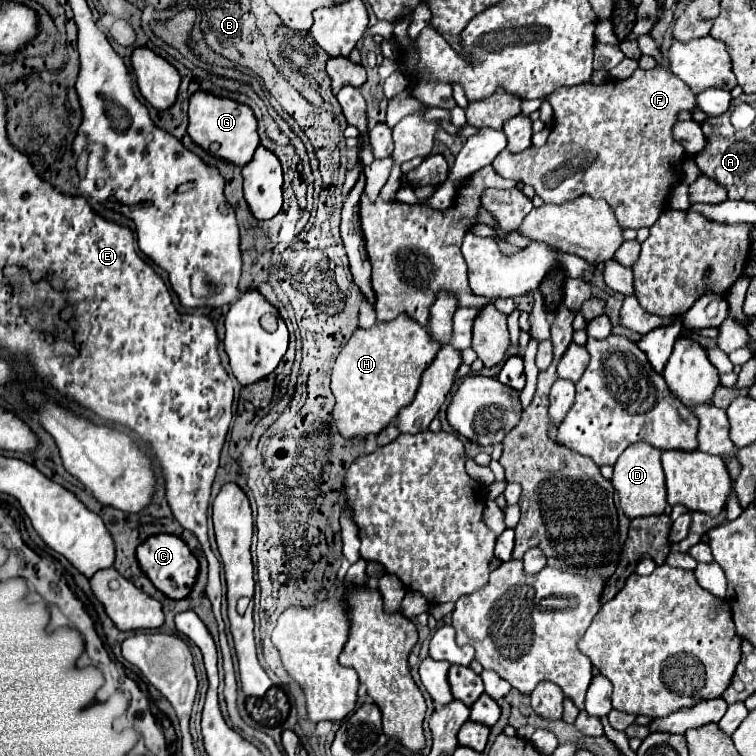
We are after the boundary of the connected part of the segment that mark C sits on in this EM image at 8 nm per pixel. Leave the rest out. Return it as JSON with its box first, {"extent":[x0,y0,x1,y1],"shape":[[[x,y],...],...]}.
{"extent":[136,534,198,600],"shape":[[[172,534],[150,536],[144,544],[138,546],[136,556],[138,556],[140,568],[144,570],[144,574],[168,598],[182,600],[182,598],[186,598],[190,594],[190,590],[192,590],[192,586],[194,586],[194,582],[198,578],[198,560],[192,556],[188,546],[178,536],[172,536]]]}

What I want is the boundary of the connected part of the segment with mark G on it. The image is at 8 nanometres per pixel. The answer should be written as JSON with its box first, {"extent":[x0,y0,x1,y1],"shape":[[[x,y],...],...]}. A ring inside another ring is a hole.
{"extent":[188,92,260,166],"shape":[[[196,92],[190,98],[190,110],[188,110],[188,134],[192,138],[194,144],[198,144],[200,148],[208,150],[210,144],[220,144],[216,158],[234,164],[234,166],[244,166],[252,160],[260,140],[258,140],[258,130],[256,130],[256,118],[254,112],[248,106],[240,106],[234,100],[228,98],[214,98],[212,94],[206,92]]]}

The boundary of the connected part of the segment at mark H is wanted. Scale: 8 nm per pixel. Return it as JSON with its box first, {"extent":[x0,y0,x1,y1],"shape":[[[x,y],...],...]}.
{"extent":[330,316,438,440],"shape":[[[398,316],[392,324],[376,322],[368,330],[358,328],[332,368],[330,390],[336,398],[332,426],[348,440],[366,438],[370,434],[378,436],[398,412],[414,400],[422,374],[436,352],[438,344],[432,342],[426,328],[410,320],[410,316]]]}

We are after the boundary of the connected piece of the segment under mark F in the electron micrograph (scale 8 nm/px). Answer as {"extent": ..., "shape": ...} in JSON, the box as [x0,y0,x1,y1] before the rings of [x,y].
{"extent":[492,66,698,230],"shape":[[[656,66],[656,68],[652,68],[652,70],[640,70],[640,68],[638,68],[638,70],[636,70],[630,78],[626,78],[626,80],[608,80],[608,82],[604,82],[604,84],[600,84],[600,86],[586,82],[586,84],[578,84],[578,86],[574,86],[574,88],[558,88],[558,90],[554,90],[546,100],[548,100],[550,106],[554,108],[554,128],[552,128],[552,132],[550,132],[550,136],[548,136],[548,142],[546,142],[544,146],[540,146],[540,148],[526,148],[526,150],[520,152],[520,154],[512,154],[512,152],[508,152],[508,150],[502,150],[502,152],[494,158],[494,162],[492,162],[494,170],[496,170],[502,178],[510,178],[510,180],[516,180],[516,182],[522,182],[522,184],[530,184],[530,186],[536,190],[536,194],[538,194],[546,204],[564,204],[564,202],[570,202],[570,200],[574,200],[574,198],[578,198],[578,196],[588,194],[588,196],[592,196],[592,198],[602,198],[602,200],[606,200],[606,202],[614,208],[616,218],[618,218],[618,222],[620,222],[622,228],[634,228],[634,230],[638,230],[638,228],[642,228],[642,226],[648,226],[648,228],[650,228],[650,226],[660,218],[660,214],[666,210],[666,200],[670,198],[672,188],[680,182],[680,176],[682,176],[684,148],[674,140],[672,128],[674,128],[674,124],[676,124],[676,120],[678,120],[678,114],[680,114],[682,110],[692,112],[692,110],[698,108],[696,94],[690,90],[690,86],[688,86],[684,80],[680,80],[678,76],[674,76],[670,70],[666,70],[666,68],[662,68],[662,66]]]}

